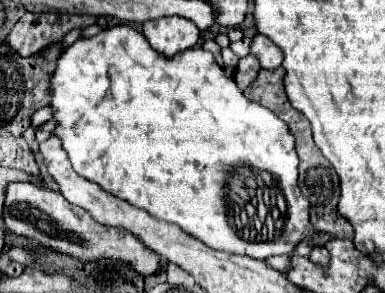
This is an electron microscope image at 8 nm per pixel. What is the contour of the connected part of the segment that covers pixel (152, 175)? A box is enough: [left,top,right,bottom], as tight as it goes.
[50,25,310,261]

